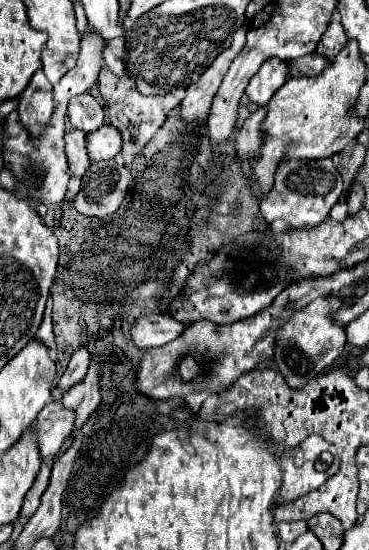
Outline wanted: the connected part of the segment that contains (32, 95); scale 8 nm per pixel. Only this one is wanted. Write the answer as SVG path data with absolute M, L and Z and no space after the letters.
M38 70L32 76L28 88L20 96L20 106L18 106L20 122L30 132L30 136L38 138L48 128L52 112L54 112L52 84L46 80L44 72Z

